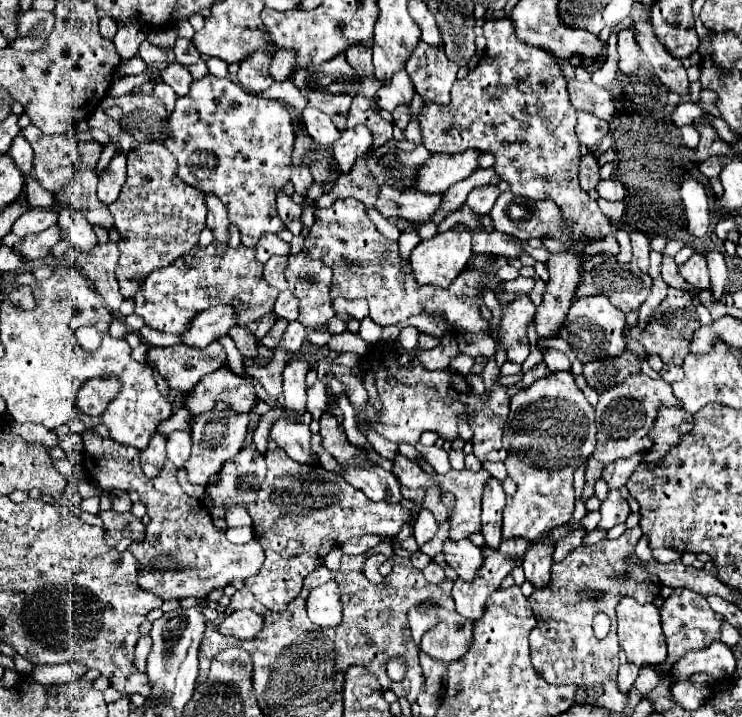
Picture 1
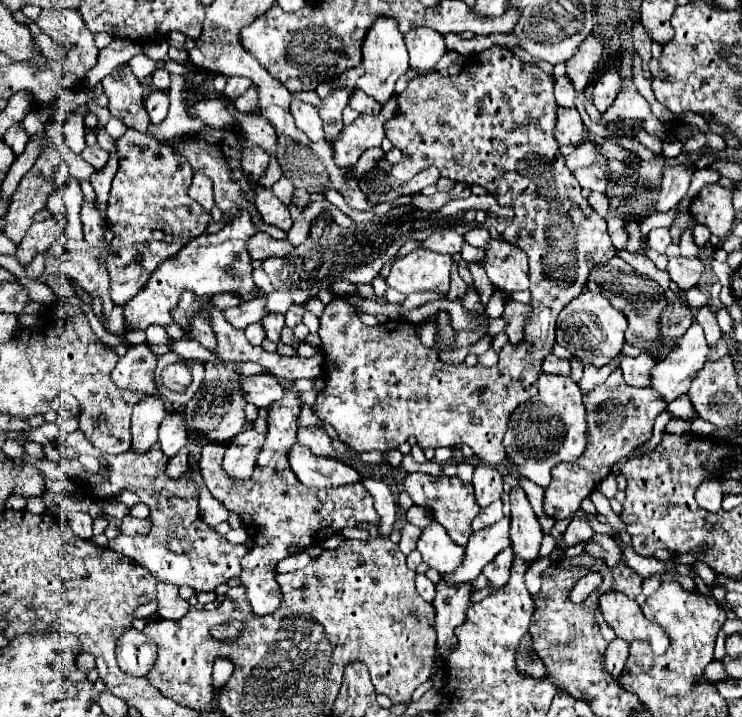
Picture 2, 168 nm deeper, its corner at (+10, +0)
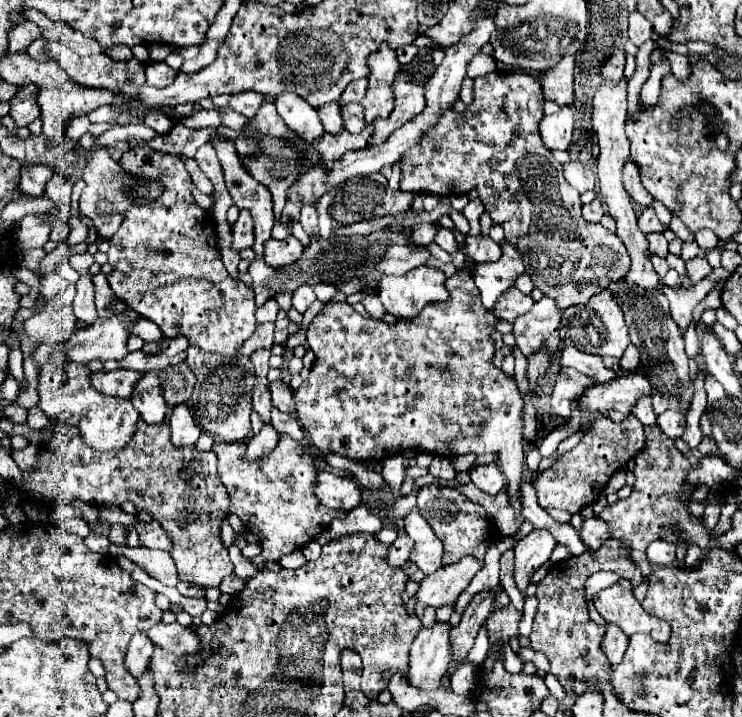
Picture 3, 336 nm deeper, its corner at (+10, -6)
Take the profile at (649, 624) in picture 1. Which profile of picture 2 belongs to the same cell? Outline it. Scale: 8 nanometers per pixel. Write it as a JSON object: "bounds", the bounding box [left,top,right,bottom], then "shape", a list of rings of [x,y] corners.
{"bounds":[600,591,668,655],"shape":[[[610,591],[600,597],[600,611],[606,623],[614,629],[616,637],[626,643],[646,641],[652,647],[654,655],[662,655],[668,649],[668,635],[656,625],[646,621],[642,609],[636,601],[628,599],[620,591]]]}

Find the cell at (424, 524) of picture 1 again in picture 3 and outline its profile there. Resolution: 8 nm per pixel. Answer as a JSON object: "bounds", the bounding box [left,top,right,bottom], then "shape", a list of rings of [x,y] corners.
{"bounds":[386,535,414,567],"shape":[[[400,535],[390,547],[388,547],[388,557],[386,561],[392,565],[392,567],[402,567],[408,557],[410,557],[410,549],[414,547],[414,541],[410,541],[410,537],[406,535]]]}

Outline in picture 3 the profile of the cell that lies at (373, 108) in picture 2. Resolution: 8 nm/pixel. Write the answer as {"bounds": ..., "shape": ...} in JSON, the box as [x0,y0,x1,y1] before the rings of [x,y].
{"bounds":[340,103,364,133],"shape":[[[346,103],[340,107],[340,113],[342,113],[342,125],[348,133],[360,133],[364,129],[364,117],[362,117],[360,103]]]}

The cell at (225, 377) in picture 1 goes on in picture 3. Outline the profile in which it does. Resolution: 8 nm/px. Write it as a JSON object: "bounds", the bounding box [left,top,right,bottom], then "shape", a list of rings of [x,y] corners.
{"bounds":[270,381,296,415],"shape":[[[286,381],[270,383],[270,393],[272,393],[272,405],[274,407],[278,407],[280,411],[286,411],[290,415],[296,413],[296,407],[294,407],[294,389]]]}

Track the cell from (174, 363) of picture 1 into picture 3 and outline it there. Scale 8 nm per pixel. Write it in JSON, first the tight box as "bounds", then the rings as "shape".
{"bounds":[90,369,140,399],"shape":[[[100,369],[90,375],[90,383],[102,395],[130,399],[130,393],[134,389],[134,381],[138,381],[138,377],[140,377],[138,371],[126,371],[126,369],[104,371],[104,369]]]}

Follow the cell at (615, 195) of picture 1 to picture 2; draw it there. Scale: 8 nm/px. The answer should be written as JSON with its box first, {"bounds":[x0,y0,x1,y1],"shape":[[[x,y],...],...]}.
{"bounds":[574,165,608,193],"shape":[[[598,165],[584,167],[584,169],[576,171],[574,175],[576,175],[578,183],[580,183],[584,189],[590,189],[590,191],[600,191],[600,193],[604,193],[604,191],[606,191],[608,179],[606,179],[606,173],[604,173]]]}

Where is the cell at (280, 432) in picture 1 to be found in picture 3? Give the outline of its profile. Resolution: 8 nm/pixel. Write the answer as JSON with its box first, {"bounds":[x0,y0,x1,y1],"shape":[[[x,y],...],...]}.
{"bounds":[316,473,360,511],"shape":[[[320,473],[316,497],[330,509],[352,511],[360,503],[360,489],[354,485],[352,479],[340,477],[334,473]]]}

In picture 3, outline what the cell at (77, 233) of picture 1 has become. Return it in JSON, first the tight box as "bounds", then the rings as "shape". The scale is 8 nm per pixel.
{"bounds":[46,173,72,221],"shape":[[[60,173],[52,175],[46,183],[46,195],[56,203],[58,219],[68,221],[70,219],[70,195],[72,195],[72,181]]]}

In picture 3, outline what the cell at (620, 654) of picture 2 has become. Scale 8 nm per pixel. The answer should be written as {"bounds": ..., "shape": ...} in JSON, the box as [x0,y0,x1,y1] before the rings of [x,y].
{"bounds":[602,623,628,665],"shape":[[[608,623],[606,625],[606,633],[602,637],[602,651],[608,657],[608,661],[612,665],[618,665],[622,661],[624,653],[626,653],[626,647],[628,647],[626,633],[618,625]]]}

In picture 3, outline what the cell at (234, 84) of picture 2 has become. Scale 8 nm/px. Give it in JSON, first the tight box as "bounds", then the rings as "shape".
{"bounds":[230,93,264,119],"shape":[[[238,93],[238,95],[230,95],[230,107],[238,113],[242,113],[244,117],[252,119],[258,111],[258,107],[262,105],[264,97],[258,93]]]}

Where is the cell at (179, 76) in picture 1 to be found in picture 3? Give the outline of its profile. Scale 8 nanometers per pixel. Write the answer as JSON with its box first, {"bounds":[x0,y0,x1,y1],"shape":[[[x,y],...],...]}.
{"bounds":[146,61,176,87],"shape":[[[164,61],[150,63],[146,67],[146,83],[152,87],[166,87],[174,81],[174,77],[176,77],[176,71],[168,67]]]}

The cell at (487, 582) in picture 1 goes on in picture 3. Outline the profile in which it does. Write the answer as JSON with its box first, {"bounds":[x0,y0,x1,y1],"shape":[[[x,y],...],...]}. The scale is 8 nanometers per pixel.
{"bounds":[408,623,450,691],"shape":[[[436,623],[434,629],[422,629],[410,649],[408,683],[416,689],[430,691],[440,687],[442,673],[450,663],[450,625]]]}

